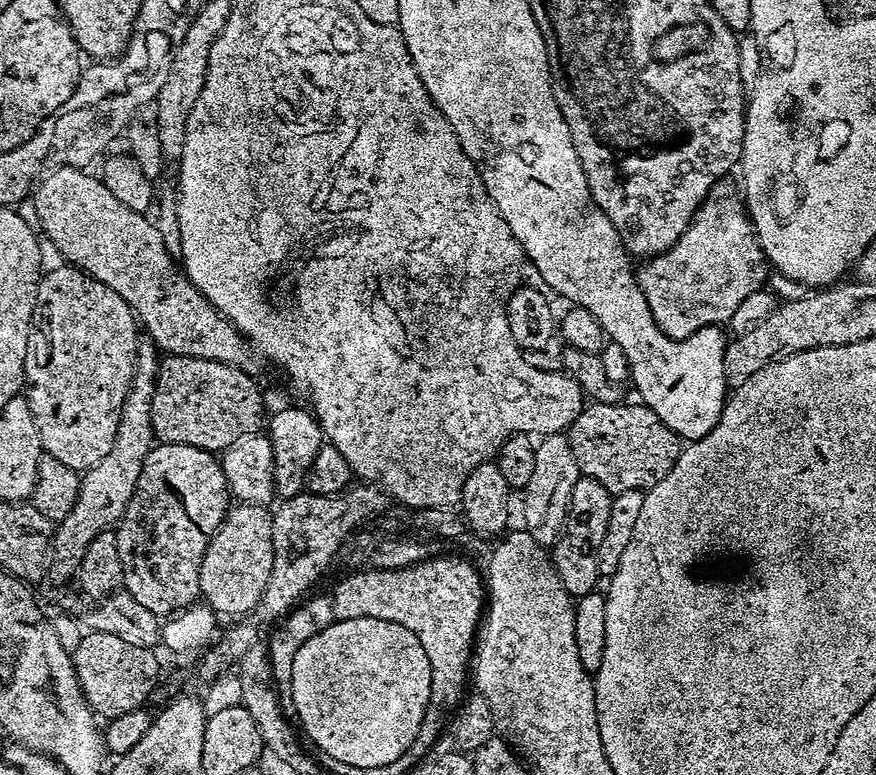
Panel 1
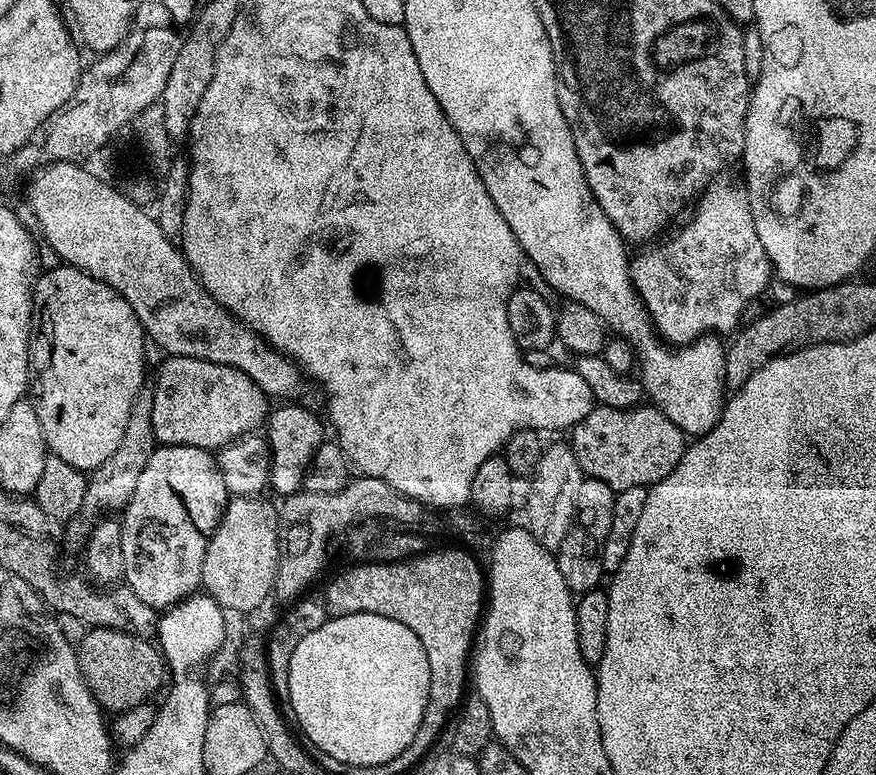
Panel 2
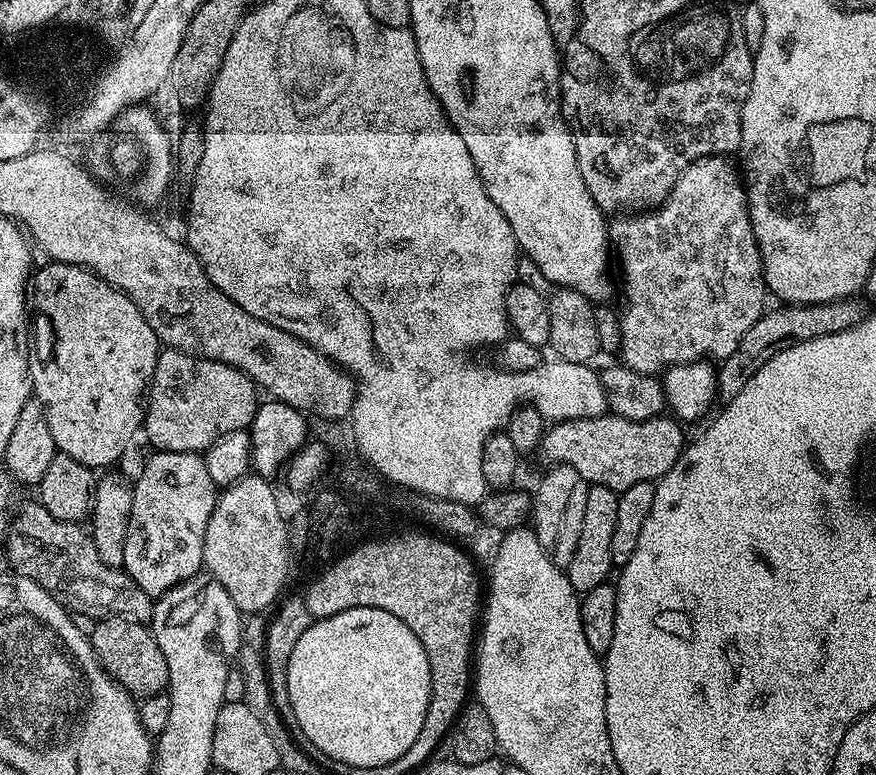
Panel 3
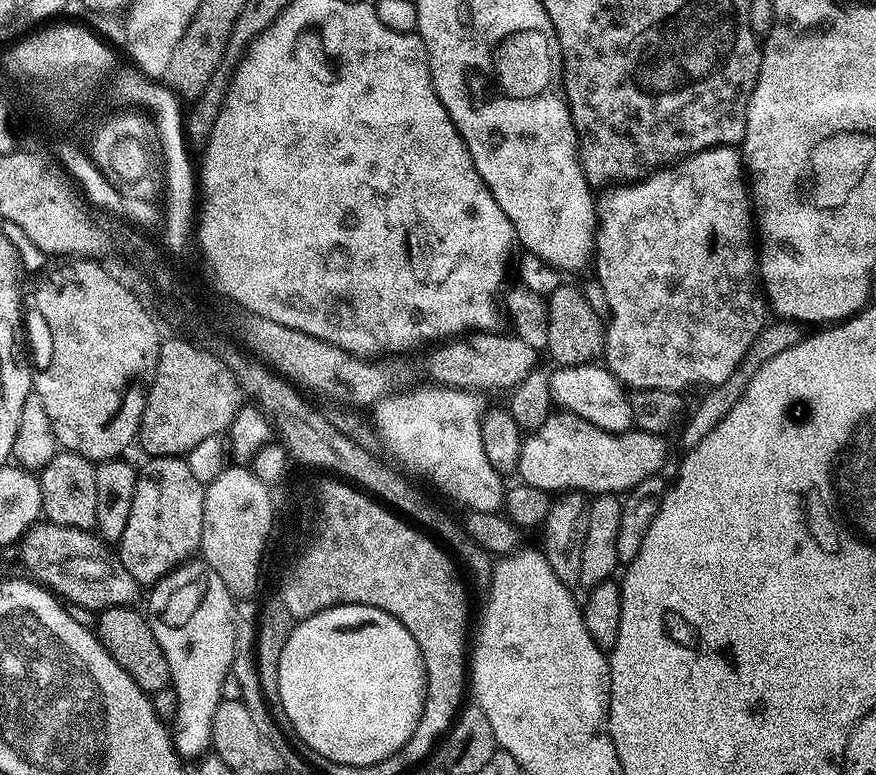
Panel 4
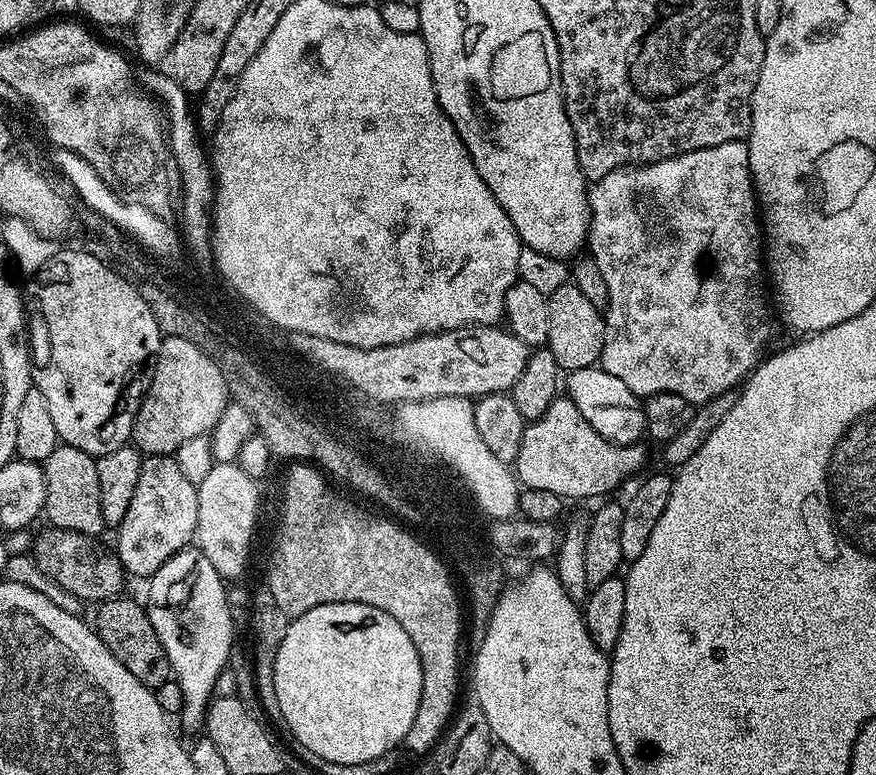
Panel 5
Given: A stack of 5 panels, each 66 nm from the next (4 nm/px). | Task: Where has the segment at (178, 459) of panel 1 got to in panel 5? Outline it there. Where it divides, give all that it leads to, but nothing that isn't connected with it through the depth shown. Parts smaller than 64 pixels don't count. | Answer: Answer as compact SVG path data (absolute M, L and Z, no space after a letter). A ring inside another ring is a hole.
M175 455L144 456L142 474L138 474L138 486L134 490L134 498L130 502L130 510L126 510L126 518L122 518L120 527L115 533L114 551L120 557L120 565L129 577L144 576L150 578L174 554L183 552L193 543L198 526L198 494L197 485L186 478L182 466L178 466Z

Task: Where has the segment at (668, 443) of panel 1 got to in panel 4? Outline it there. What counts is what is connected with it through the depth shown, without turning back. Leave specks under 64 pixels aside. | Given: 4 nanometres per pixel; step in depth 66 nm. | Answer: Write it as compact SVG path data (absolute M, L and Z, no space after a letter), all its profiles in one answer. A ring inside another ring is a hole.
M556 410L546 418L546 422L542 422L542 426L538 426L536 432L527 433L527 435L523 437L520 446L520 461L516 467L516 472L523 483L529 484L531 487L538 487L549 494L558 494L563 490L575 490L585 494L627 494L634 486L638 486L638 482L642 482L651 476L659 476L665 471L663 468L664 463L668 460L668 444L664 440L667 439L658 432L641 432L639 430L607 432L598 426L594 426L594 422L586 422L586 418L578 418L578 414Z

